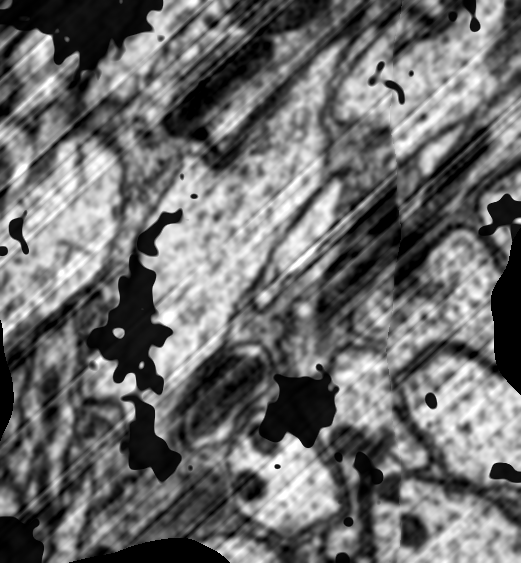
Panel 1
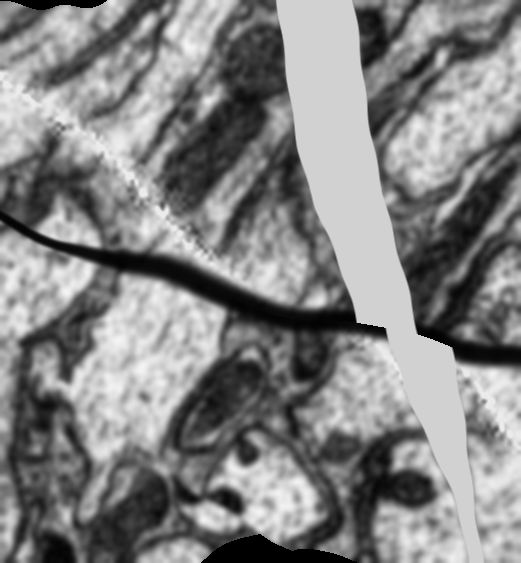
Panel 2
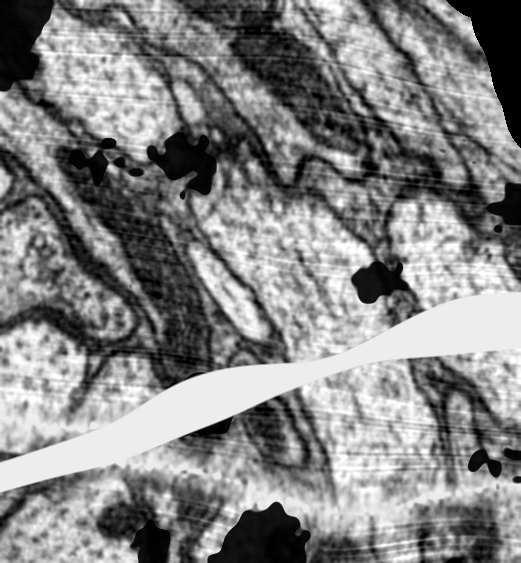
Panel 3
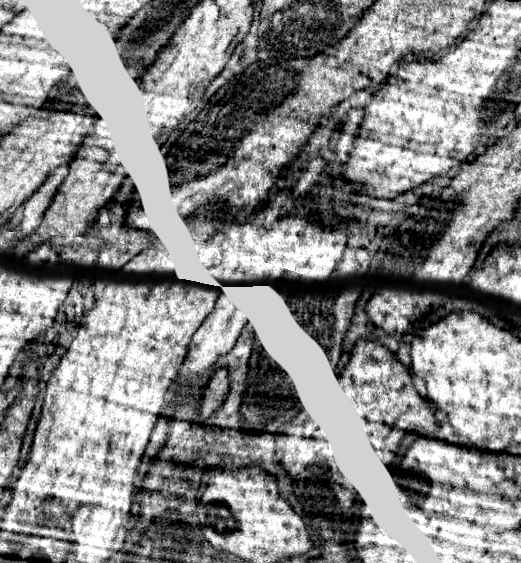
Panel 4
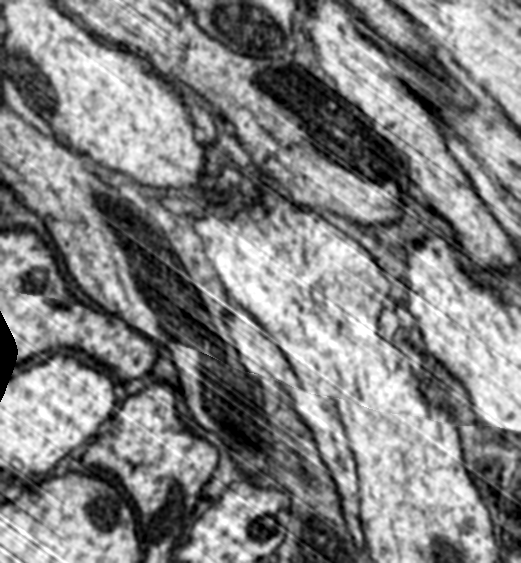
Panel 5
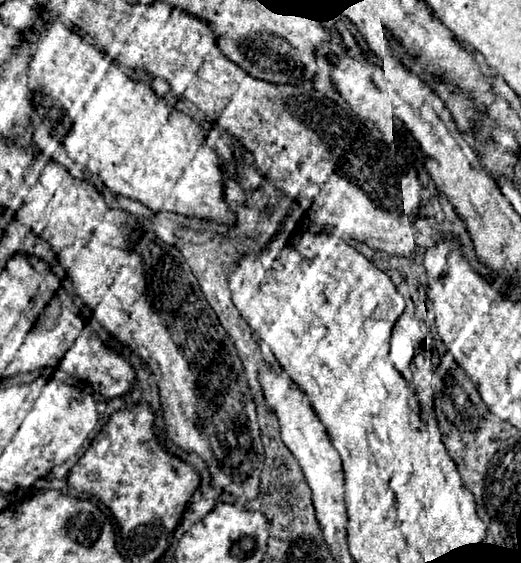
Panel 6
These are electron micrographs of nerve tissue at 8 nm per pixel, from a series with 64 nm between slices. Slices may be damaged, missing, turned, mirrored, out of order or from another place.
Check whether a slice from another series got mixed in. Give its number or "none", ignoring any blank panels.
none

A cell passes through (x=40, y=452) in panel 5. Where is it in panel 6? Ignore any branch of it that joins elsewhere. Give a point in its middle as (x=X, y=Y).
(x=11, y=438)

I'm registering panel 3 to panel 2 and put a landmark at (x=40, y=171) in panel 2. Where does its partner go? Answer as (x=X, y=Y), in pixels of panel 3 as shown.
(x=447, y=140)

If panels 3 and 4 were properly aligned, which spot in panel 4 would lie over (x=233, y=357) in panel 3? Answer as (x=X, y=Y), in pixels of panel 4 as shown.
(x=235, y=366)

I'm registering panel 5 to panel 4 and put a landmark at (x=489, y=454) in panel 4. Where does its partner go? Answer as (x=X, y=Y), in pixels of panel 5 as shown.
(x=32, y=479)

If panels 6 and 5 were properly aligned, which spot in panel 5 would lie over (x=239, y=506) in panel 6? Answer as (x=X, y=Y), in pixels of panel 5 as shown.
(x=253, y=491)

